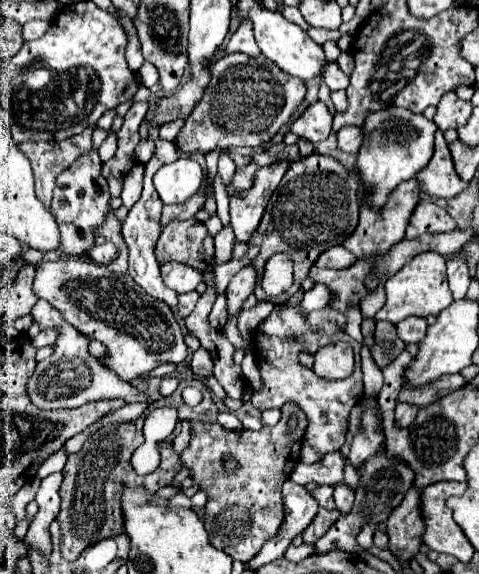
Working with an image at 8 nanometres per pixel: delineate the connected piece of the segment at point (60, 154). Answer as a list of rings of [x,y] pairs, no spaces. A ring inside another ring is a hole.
[[[92,128],[62,142],[24,142],[18,146],[32,164],[36,180],[36,196],[44,206],[50,206],[56,176],[68,168],[80,154],[92,148]]]

